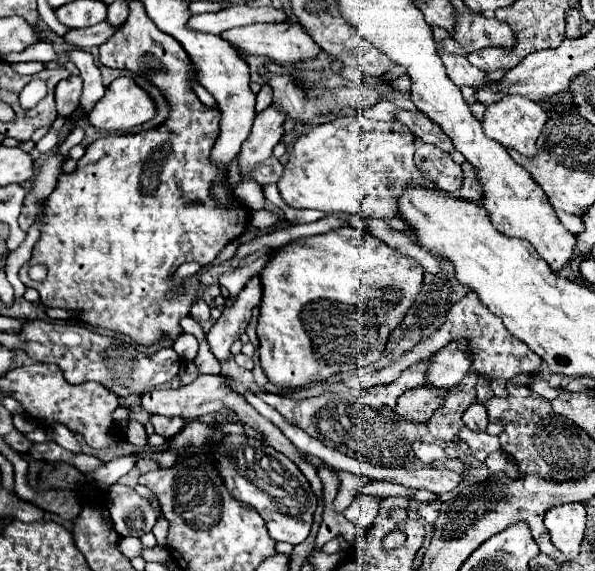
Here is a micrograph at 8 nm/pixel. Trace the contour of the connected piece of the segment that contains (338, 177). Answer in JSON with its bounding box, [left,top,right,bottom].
[277,117,437,219]

